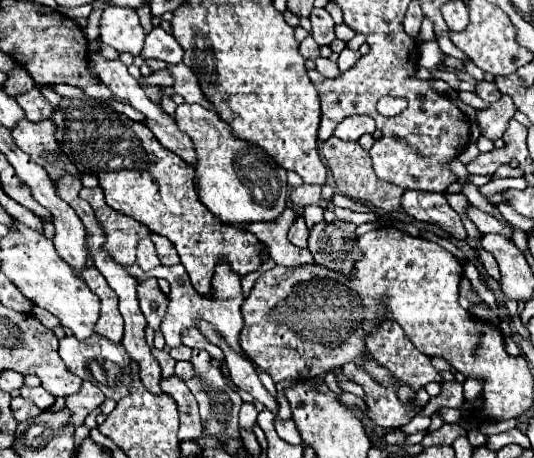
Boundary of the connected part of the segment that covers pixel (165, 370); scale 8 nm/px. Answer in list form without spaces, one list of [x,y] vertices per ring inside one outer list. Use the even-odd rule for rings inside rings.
[[[149,341],[149,345],[151,345],[151,351],[153,351],[153,357],[159,361],[159,365],[161,365],[161,373],[163,373],[163,377],[171,377],[173,375],[173,367],[175,367],[175,359],[167,353],[167,351],[161,351],[161,349],[155,349],[153,347],[153,341]]]

